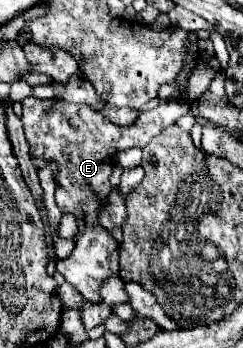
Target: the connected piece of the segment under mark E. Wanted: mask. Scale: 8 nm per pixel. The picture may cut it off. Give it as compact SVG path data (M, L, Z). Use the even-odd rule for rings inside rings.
M28 96L22 100L24 106L24 114L22 114L22 124L24 124L24 134L26 140L30 144L30 156L32 160L38 160L42 164L46 164L48 160L54 160L58 164L58 170L54 174L56 180L56 206L62 210L62 214L72 214L76 218L78 224L78 234L74 236L74 250L68 258L58 260L56 262L56 272L60 272L68 284L72 284L72 288L76 288L86 302L100 302L100 288L102 282L110 276L118 276L118 256L120 256L120 244L110 236L110 232L98 222L98 212L102 210L102 206L106 204L106 198L112 190L110 186L110 174L116 162L116 154L128 148L144 148L156 134L160 134L164 128L176 124L176 120L186 114L190 110L190 102L188 98L184 98L182 102L178 100L164 100L158 108L142 112L138 116L138 120L130 126L130 128L120 128L116 124L112 124L106 116L102 116L98 110L92 110L90 106L84 104L70 104L64 100L52 100L50 108L40 106L40 100L34 96Z

